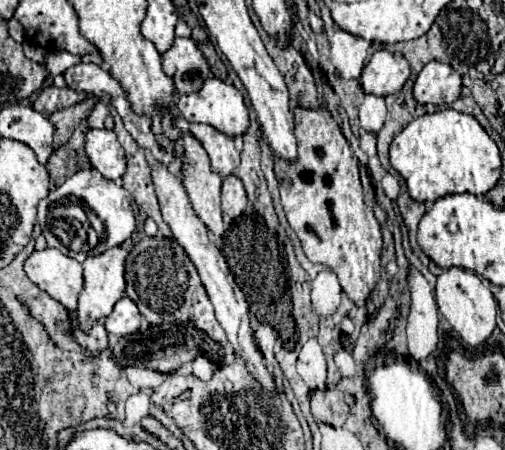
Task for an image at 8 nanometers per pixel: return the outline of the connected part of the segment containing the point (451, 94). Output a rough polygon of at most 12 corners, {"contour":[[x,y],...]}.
{"contour":[[428,62],[414,82],[420,104],[452,104],[462,76]]}

